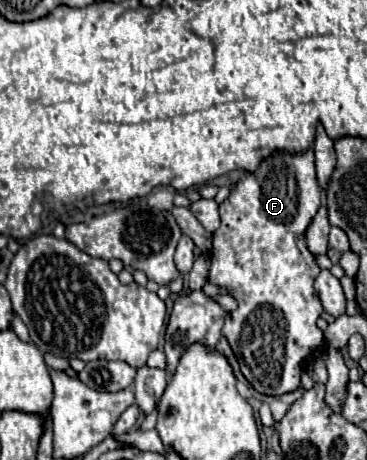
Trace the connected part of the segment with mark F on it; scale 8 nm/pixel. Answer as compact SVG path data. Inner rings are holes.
M308 148L298 154L276 150L274 154L266 156L256 172L246 172L246 176L238 180L228 198L220 204L222 224L212 236L208 282L226 288L228 294L238 302L238 310L228 312L222 334L236 354L242 374L262 394L278 396L300 388L304 360L324 346L324 334L316 326L322 304L314 292L314 278L318 276L320 268L304 242L306 226L320 208L320 200L322 190L314 170L314 150Z

